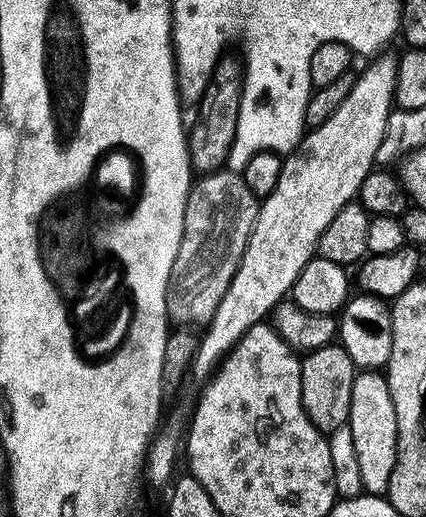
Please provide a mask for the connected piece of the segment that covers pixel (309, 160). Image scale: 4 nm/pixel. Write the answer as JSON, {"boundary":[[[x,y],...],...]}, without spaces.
{"boundary":[[[380,56],[367,63],[364,75],[353,81],[350,96],[342,100],[342,108],[338,108],[338,112],[334,112],[334,116],[326,120],[326,124],[305,133],[304,141],[300,143],[299,148],[283,159],[281,178],[273,194],[263,199],[256,227],[246,248],[246,256],[242,256],[242,264],[226,296],[222,296],[222,304],[218,304],[218,312],[212,317],[200,338],[200,347],[196,359],[192,361],[191,373],[191,377],[197,378],[200,384],[207,383],[220,369],[220,363],[246,336],[246,332],[250,332],[250,328],[261,325],[272,311],[291,295],[298,276],[302,276],[306,264],[310,264],[313,258],[317,257],[322,236],[326,228],[330,228],[334,216],[338,216],[342,208],[351,206],[357,201],[363,182],[374,171],[377,165],[376,157],[386,134],[386,124],[394,112],[396,81],[400,67],[395,57],[393,59],[384,57],[388,56]]]}

